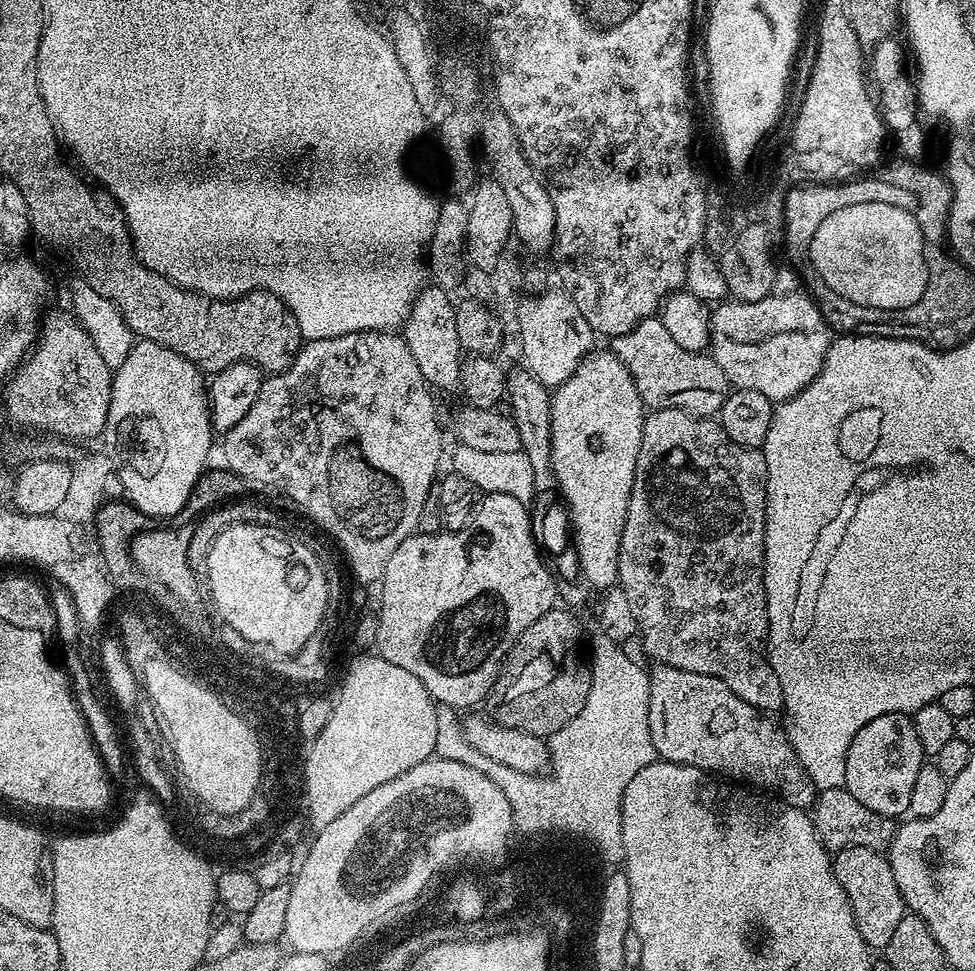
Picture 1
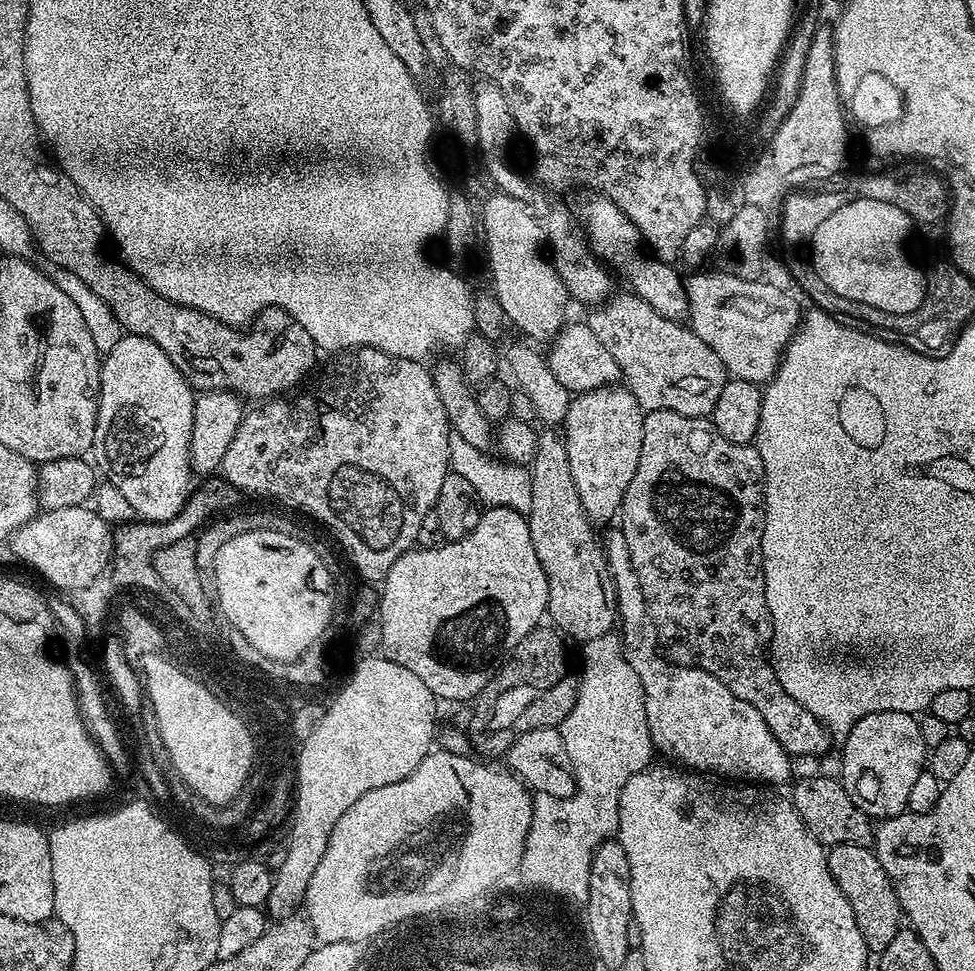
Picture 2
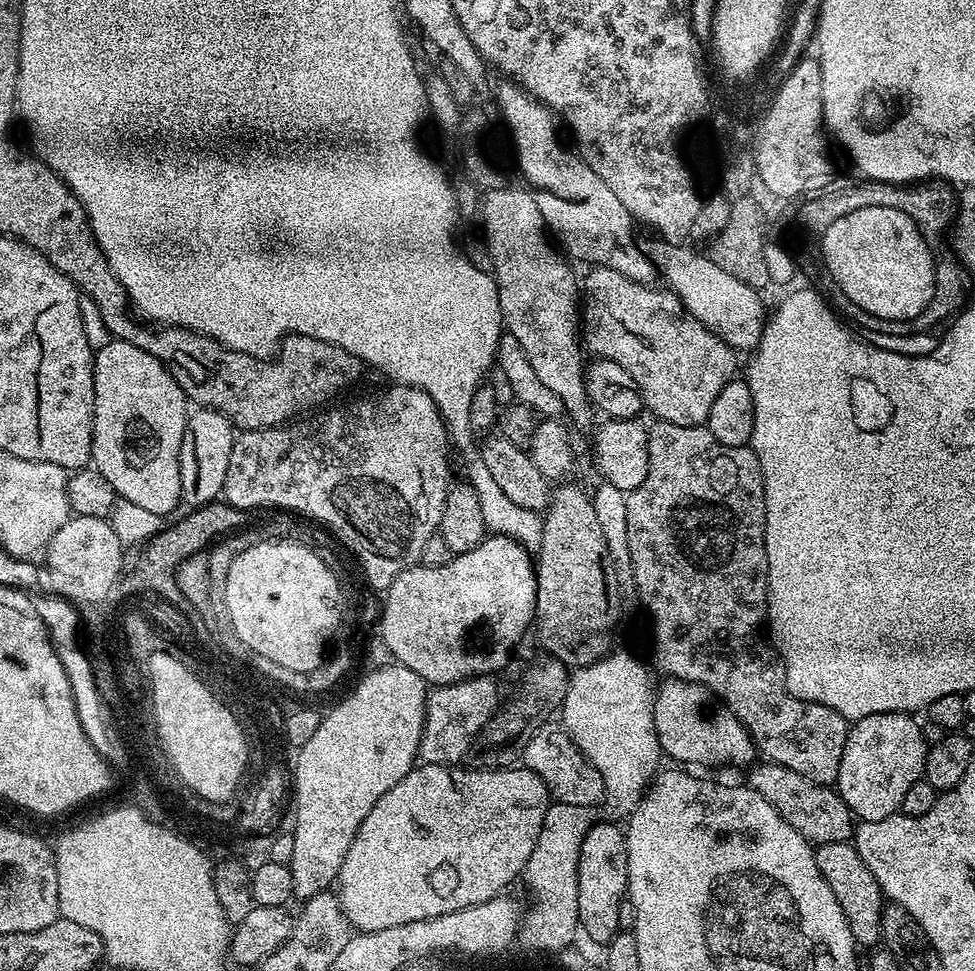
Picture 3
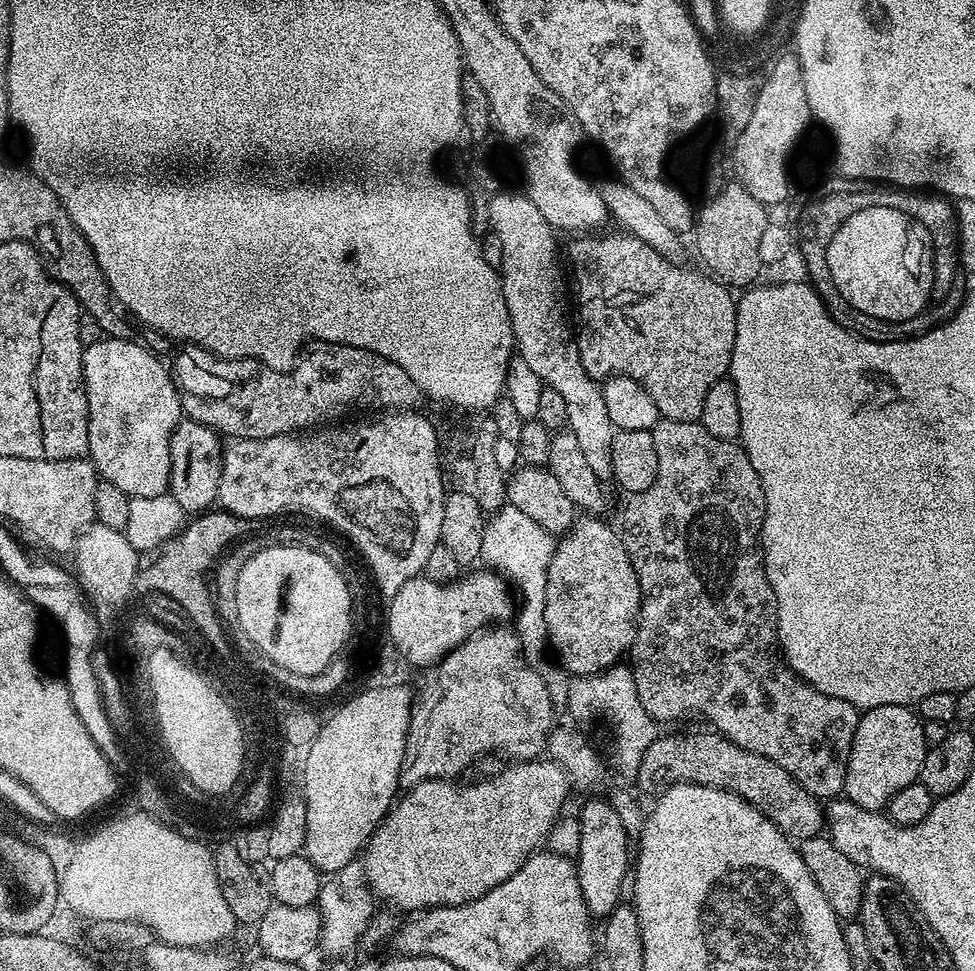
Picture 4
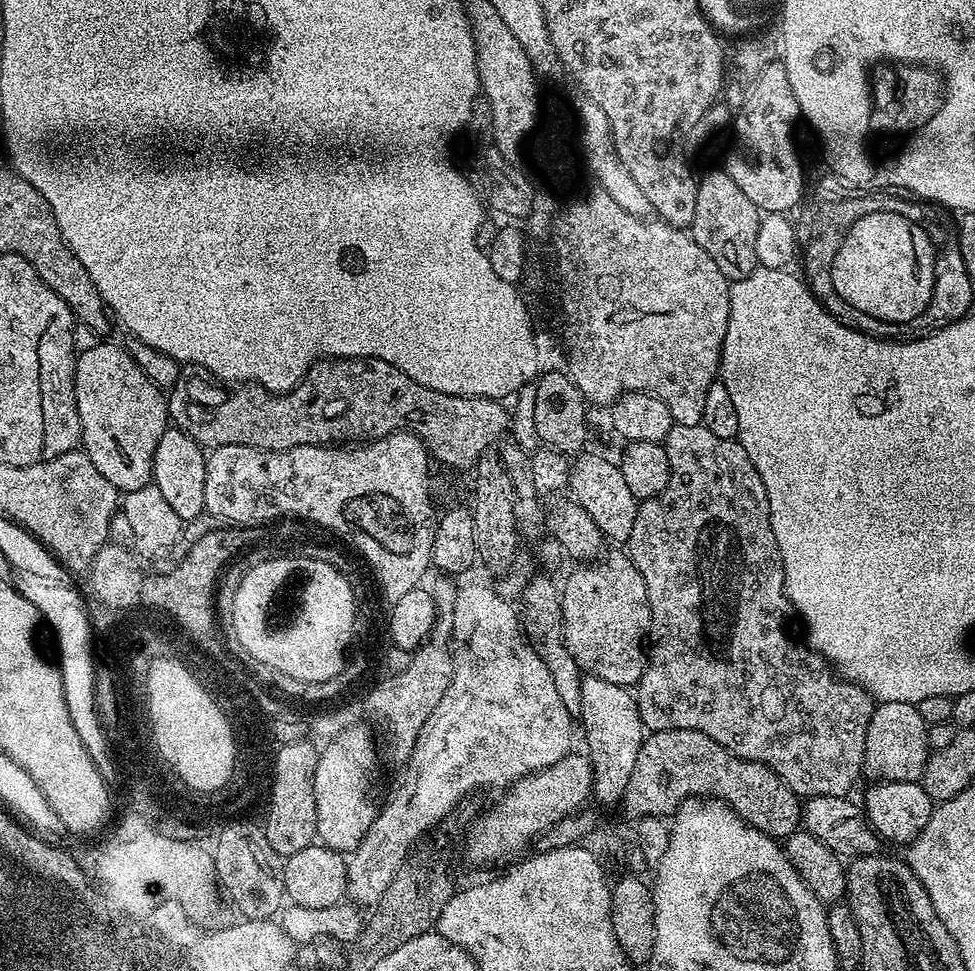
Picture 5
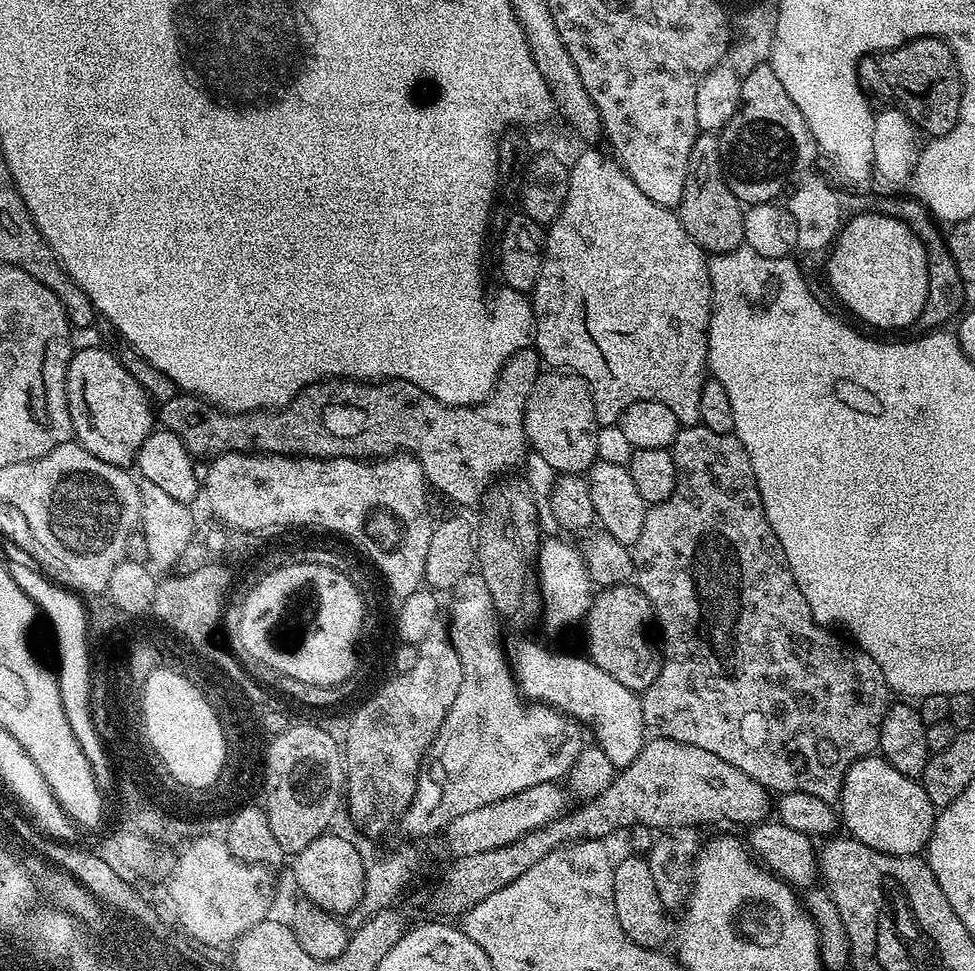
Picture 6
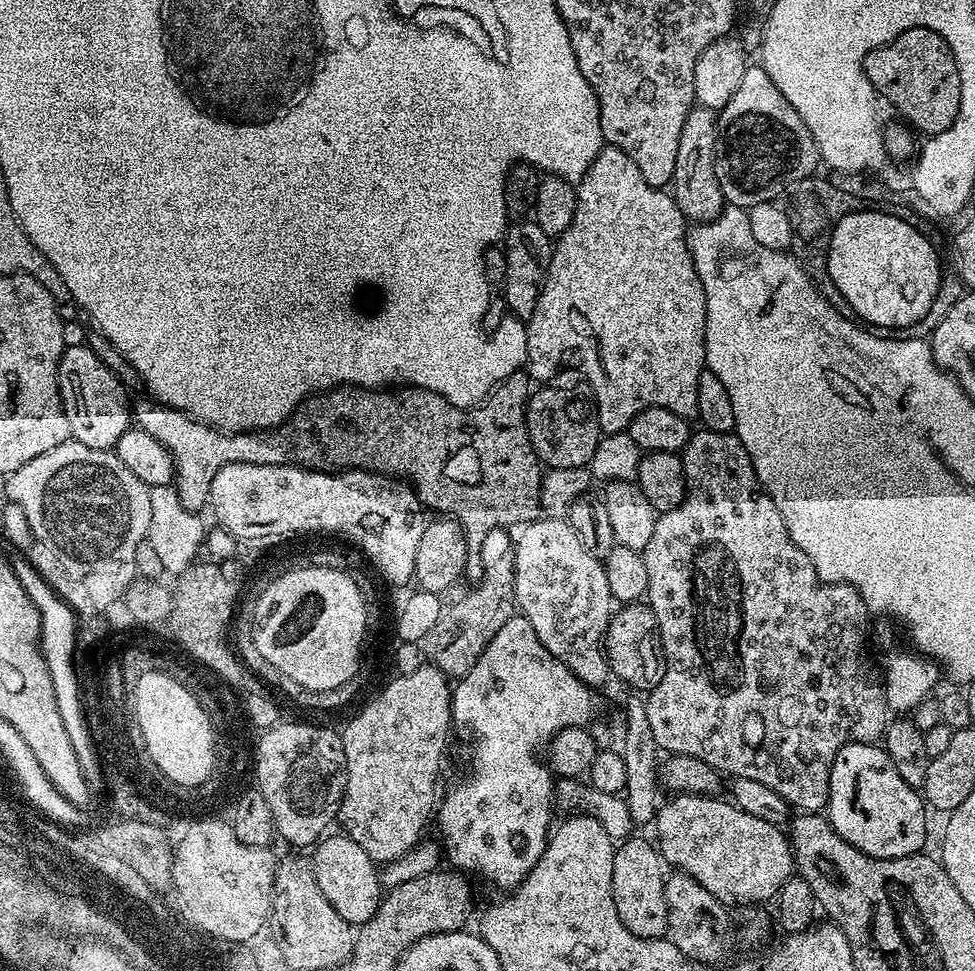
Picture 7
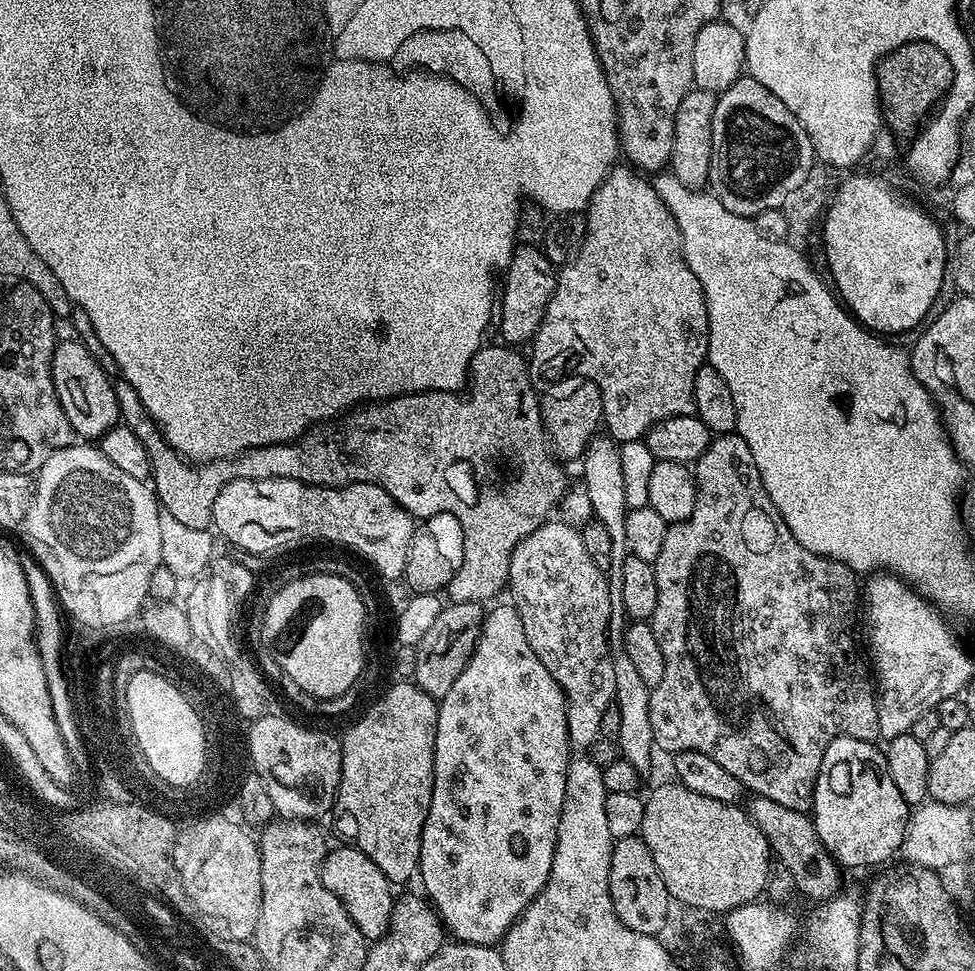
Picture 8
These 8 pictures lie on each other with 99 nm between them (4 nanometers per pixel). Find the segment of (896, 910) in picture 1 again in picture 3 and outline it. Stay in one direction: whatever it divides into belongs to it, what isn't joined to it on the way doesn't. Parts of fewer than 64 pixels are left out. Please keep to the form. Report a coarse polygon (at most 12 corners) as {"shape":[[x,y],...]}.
{"shape":[[855,843],[815,849],[857,945],[881,943],[886,897]]}

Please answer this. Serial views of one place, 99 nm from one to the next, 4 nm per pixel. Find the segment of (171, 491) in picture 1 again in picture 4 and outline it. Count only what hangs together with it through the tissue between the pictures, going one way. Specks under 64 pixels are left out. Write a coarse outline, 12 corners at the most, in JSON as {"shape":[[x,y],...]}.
{"shape":[[135,339],[84,349],[88,456],[128,497],[168,492],[182,419]]}

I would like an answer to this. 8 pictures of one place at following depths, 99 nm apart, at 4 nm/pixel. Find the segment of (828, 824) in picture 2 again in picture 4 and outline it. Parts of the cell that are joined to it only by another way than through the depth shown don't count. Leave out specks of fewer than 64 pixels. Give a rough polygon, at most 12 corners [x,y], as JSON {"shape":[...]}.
{"shape":[[715,730],[657,735],[641,786],[701,784],[762,810],[793,842],[826,812],[778,762]]}

